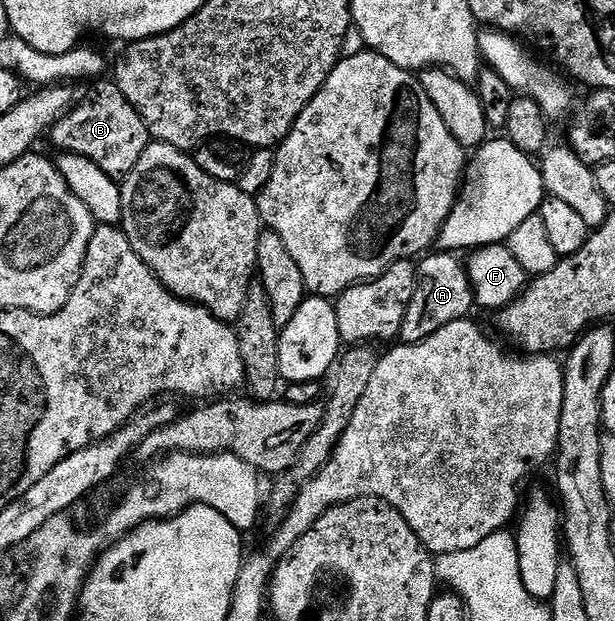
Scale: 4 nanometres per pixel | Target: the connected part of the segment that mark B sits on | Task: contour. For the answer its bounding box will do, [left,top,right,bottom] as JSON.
[49,81,152,180]

